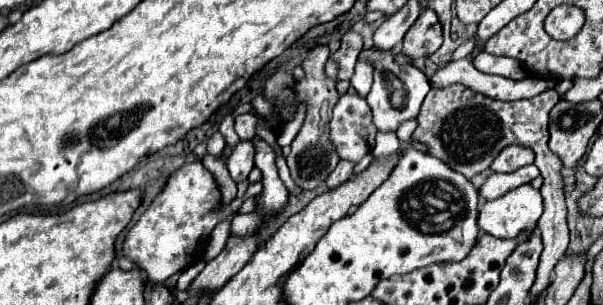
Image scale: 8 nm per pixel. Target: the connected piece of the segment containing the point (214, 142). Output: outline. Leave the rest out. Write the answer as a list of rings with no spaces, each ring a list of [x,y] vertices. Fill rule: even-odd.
[[[217,131],[217,133],[213,133],[213,135],[209,137],[209,141],[207,141],[207,153],[211,153],[211,155],[221,155],[223,149],[225,149],[225,139],[223,139],[223,135]]]

